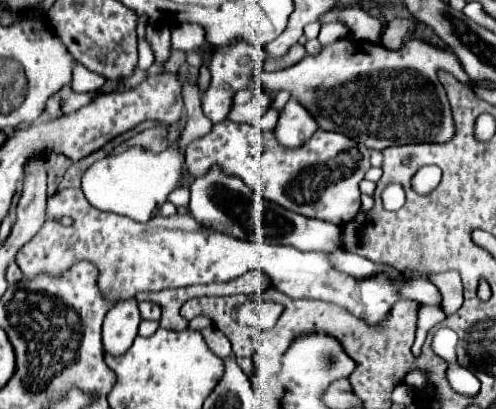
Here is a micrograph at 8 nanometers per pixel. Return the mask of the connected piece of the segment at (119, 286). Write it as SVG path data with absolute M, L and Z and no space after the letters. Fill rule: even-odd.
M68 188L60 190L54 196L48 198L48 222L42 226L42 230L28 242L24 244L18 254L16 254L16 264L24 272L26 278L34 278L40 272L46 274L60 274L68 270L74 262L80 260L90 260L98 266L100 270L100 288L104 294L112 300L122 300L122 298L134 298L136 292L140 290L164 290L164 288L180 288L180 286L192 286L192 284L210 284L210 282L228 282L232 278L238 278L250 270L262 270L270 284L284 292L290 298L310 298L310 300L322 300L336 304L356 318L364 320L366 324L376 324L382 322L392 304L398 300L396 290L392 290L392 284L384 276L376 276L372 280L354 280L348 278L346 274L340 274L328 266L328 260L324 252L300 252L292 246L276 246L276 244L264 244L264 242L248 242L248 240L238 240L232 238L224 232L216 232L212 228L200 226L194 222L192 216L188 214L174 214L174 216L154 216L148 222L132 222L130 218L118 216L118 214L108 214L92 208L88 200L84 198L82 190L78 188ZM58 216L70 216L74 218L74 224L70 228L64 228L56 222Z

